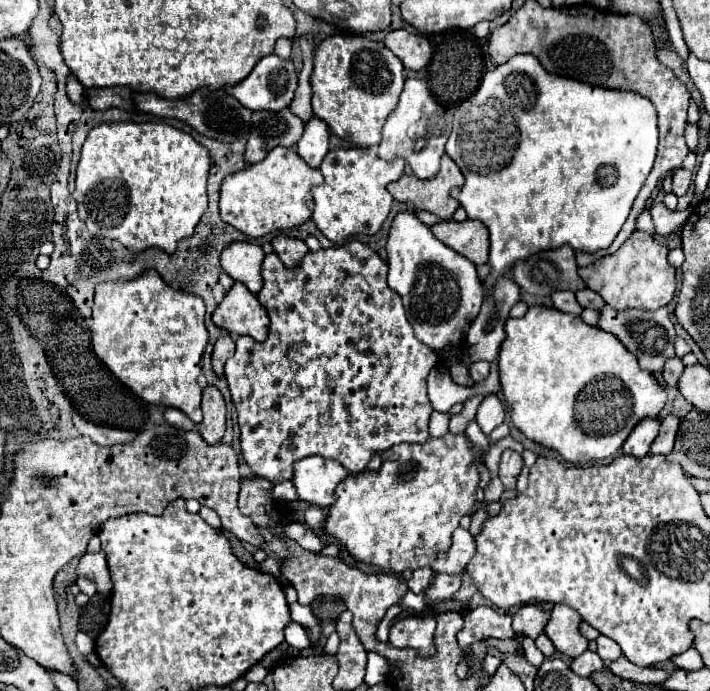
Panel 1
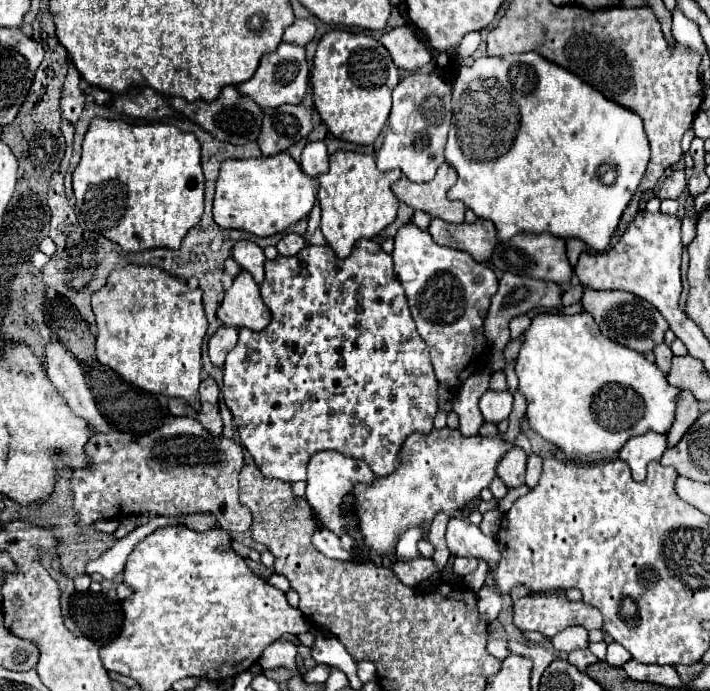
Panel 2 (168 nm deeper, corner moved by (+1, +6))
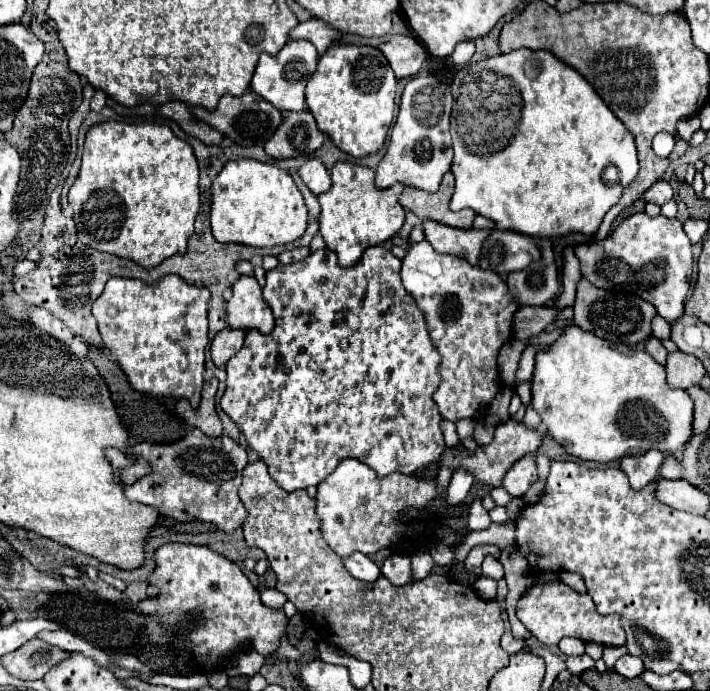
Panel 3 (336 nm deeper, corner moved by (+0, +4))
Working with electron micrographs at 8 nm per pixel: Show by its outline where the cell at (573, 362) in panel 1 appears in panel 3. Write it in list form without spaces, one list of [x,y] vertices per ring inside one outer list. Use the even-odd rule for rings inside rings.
[[[576,324],[564,326],[562,336],[554,344],[550,344],[548,350],[536,354],[536,366],[534,366],[534,376],[530,380],[530,386],[532,386],[532,408],[540,414],[542,424],[546,426],[548,434],[568,454],[572,454],[572,456],[576,456],[580,460],[590,460],[590,462],[596,462],[596,464],[610,464],[610,462],[616,462],[616,460],[620,460],[624,456],[630,456],[630,454],[644,454],[650,448],[658,448],[662,452],[668,452],[668,454],[674,454],[676,458],[680,458],[682,450],[684,450],[684,444],[692,436],[692,398],[688,396],[686,390],[674,390],[674,388],[670,388],[666,384],[666,370],[664,370],[664,366],[654,362],[654,358],[650,358],[650,354],[644,352],[644,350],[632,350],[628,346],[610,346],[610,342],[602,342],[602,338],[582,330]]]

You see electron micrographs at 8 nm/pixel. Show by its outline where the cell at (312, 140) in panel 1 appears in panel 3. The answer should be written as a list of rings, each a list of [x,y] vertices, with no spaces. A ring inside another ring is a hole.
[[[308,158],[308,160],[300,166],[298,174],[302,176],[304,184],[306,184],[316,196],[322,194],[322,192],[326,192],[326,190],[330,188],[330,172],[328,172],[328,168],[322,164],[320,158]]]

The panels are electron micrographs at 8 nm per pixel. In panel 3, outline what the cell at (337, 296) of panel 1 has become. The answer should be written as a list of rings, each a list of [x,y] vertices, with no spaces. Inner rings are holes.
[[[370,246],[364,250],[358,264],[354,264],[350,268],[340,266],[334,252],[328,248],[316,250],[308,258],[294,262],[294,264],[278,264],[274,270],[266,272],[264,298],[276,316],[276,326],[270,334],[262,334],[258,330],[246,332],[246,342],[244,342],[242,350],[238,354],[234,354],[226,364],[228,378],[226,378],[226,392],[220,400],[220,406],[242,430],[242,434],[248,440],[248,446],[254,452],[258,452],[260,458],[268,464],[268,472],[280,488],[298,490],[298,488],[316,486],[318,482],[322,482],[322,478],[326,478],[326,474],[330,474],[330,470],[334,470],[334,466],[342,458],[356,458],[356,460],[364,462],[366,466],[370,466],[382,478],[392,472],[412,474],[420,466],[436,462],[442,456],[444,438],[442,438],[442,432],[438,426],[442,416],[438,412],[438,404],[432,398],[440,384],[440,374],[438,374],[440,358],[428,338],[422,312],[418,310],[414,300],[402,286],[400,260],[390,250],[386,250],[382,246]]]

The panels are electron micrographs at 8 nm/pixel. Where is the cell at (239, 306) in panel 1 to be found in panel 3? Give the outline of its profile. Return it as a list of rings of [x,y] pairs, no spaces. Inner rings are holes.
[[[240,276],[236,284],[232,286],[232,298],[226,302],[226,314],[228,314],[228,326],[230,328],[240,328],[240,330],[260,330],[262,334],[272,332],[274,328],[274,316],[268,304],[262,298],[262,288],[256,282],[254,276]]]

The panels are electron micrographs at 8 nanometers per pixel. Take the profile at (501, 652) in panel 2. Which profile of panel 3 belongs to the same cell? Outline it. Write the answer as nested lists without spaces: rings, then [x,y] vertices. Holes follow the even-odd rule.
[[[506,630],[504,632],[504,636],[502,636],[502,648],[508,652],[508,654],[516,654],[516,652],[520,652],[522,648],[524,648],[524,642],[522,640],[514,640],[512,638],[512,632],[510,630]]]

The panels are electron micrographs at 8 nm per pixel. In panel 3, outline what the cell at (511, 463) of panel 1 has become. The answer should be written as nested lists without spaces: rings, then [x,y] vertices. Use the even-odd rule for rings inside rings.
[[[526,454],[524,458],[516,460],[514,466],[506,472],[502,486],[512,494],[512,496],[524,496],[526,490],[538,480],[536,474],[536,462],[532,454]]]

